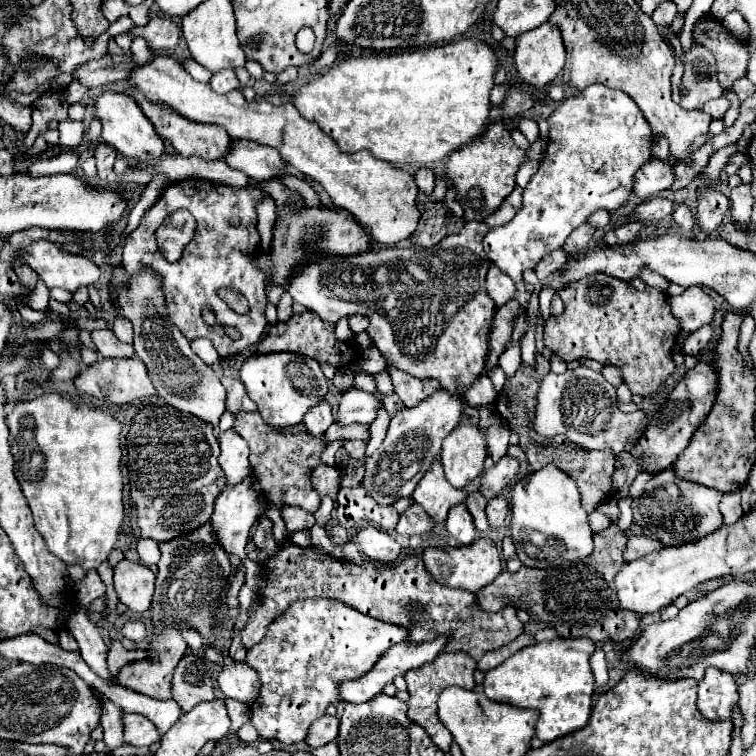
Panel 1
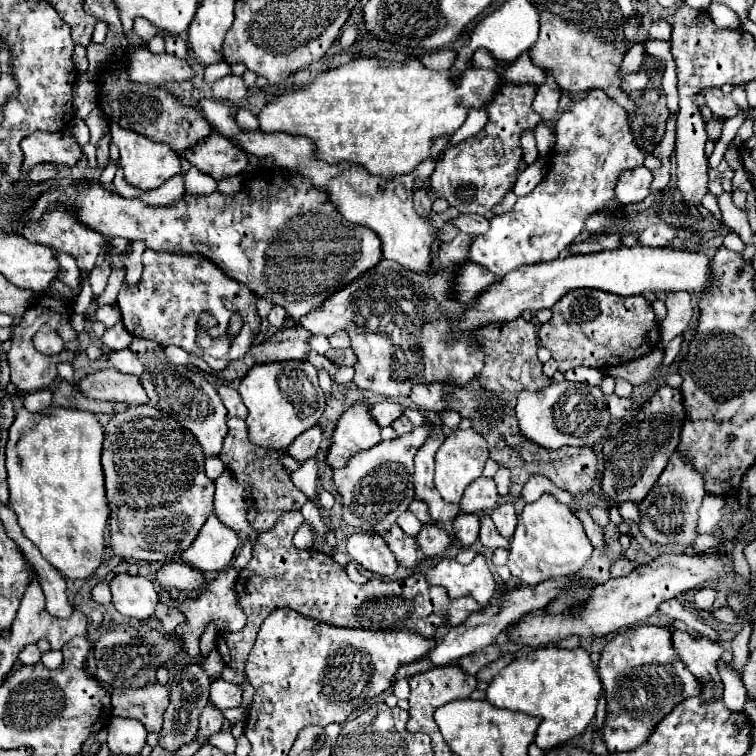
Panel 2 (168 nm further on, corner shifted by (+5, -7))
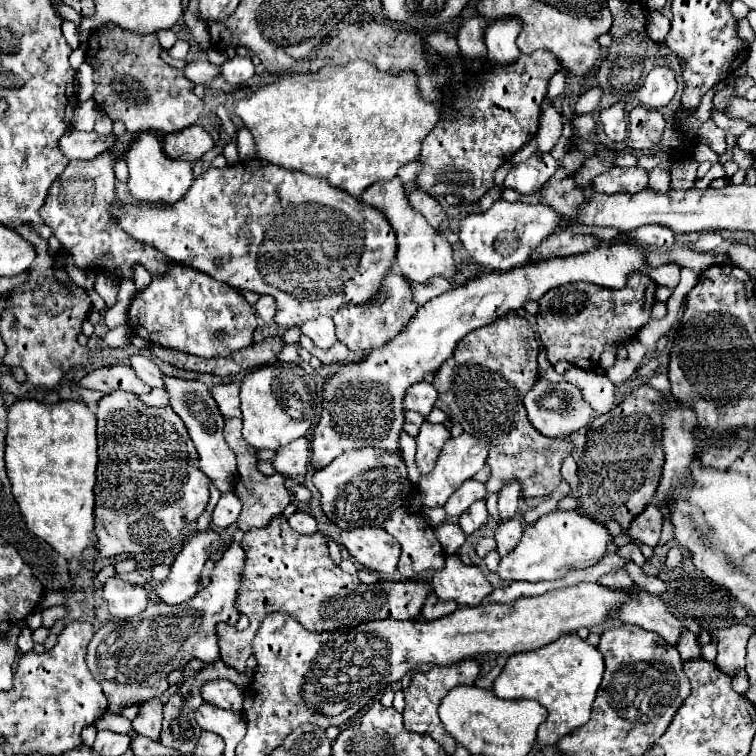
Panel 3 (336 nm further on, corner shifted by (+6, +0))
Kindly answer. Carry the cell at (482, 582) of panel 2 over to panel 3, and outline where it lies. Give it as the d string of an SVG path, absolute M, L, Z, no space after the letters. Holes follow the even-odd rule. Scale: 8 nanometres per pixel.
M447 555L445 567L431 577L433 593L439 599L455 599L465 605L479 605L491 591L491 583L477 565L465 565L459 555Z

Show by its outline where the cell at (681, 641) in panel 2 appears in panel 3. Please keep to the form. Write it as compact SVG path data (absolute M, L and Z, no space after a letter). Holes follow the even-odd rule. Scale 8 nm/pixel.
M635 589L635 595L631 595L631 603L619 607L615 617L623 623L639 625L647 631L661 635L673 647L677 647L679 637L685 631L683 623L671 611L667 611L665 603L643 589Z

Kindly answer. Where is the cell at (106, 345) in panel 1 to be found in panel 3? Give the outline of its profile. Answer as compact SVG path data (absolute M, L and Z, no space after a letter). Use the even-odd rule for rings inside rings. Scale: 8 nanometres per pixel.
M131 355L129 359L133 371L151 387L163 387L163 381L161 381L161 369L147 357L143 355Z

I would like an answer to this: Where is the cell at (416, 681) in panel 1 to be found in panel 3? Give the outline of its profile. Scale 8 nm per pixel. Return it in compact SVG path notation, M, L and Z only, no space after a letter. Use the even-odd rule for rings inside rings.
M463 659L463 663L453 663L453 665L447 665L447 667L433 667L431 671L427 673L419 673L415 671L413 677L411 677L411 685L405 689L405 711L403 711L403 719L405 719L405 729L413 731L413 733L419 733L419 735L429 735L433 737L443 749L447 755L453 755L457 743L455 739L443 729L439 717L437 717L437 707L441 703L441 699L453 689L453 687L459 687L459 685L473 685L475 679L479 675L479 663L475 659Z

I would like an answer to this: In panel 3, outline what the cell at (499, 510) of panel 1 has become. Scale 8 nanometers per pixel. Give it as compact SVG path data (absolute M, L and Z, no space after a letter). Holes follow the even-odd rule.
M507 483L501 491L499 491L499 517L501 521L507 521L515 515L517 511L517 501L519 501L519 483Z

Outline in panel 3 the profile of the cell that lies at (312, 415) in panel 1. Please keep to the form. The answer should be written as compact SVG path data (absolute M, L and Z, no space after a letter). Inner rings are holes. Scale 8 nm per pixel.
M303 437L303 439L295 439L287 447L279 449L277 457L273 459L273 465L275 465L277 473L281 473L297 483L305 483L309 457L311 457L309 441Z

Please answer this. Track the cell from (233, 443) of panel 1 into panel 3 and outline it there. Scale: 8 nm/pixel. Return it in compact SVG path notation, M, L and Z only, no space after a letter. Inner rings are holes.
M233 491L221 493L221 499L213 511L213 525L215 527L229 527L233 525L241 515L241 501L235 497Z

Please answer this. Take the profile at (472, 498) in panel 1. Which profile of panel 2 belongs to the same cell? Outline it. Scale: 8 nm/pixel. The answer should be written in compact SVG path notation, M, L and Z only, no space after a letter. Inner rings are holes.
M480 514L480 522L482 522L482 526L480 526L480 542L482 542L484 546L492 548L492 550L496 550L496 548L508 550L510 540L506 540L506 538L500 536L500 532L496 530L494 522L490 520L490 516L482 516L482 514Z

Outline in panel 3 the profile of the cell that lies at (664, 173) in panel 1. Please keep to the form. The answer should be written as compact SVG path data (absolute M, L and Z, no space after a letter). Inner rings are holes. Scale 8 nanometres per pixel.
M613 167L595 179L593 189L599 193L635 195L647 187L647 171L641 167Z

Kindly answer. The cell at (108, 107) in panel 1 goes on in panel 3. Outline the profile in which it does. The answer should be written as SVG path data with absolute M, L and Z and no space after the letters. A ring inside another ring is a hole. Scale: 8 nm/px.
M139 131L129 141L129 147L125 151L125 161L127 161L127 167L129 167L127 187L129 187L129 193L137 201L145 201L145 203L175 203L187 193L187 187L191 187L191 183L193 183L191 163L189 161L171 159L163 151L161 139L151 131Z

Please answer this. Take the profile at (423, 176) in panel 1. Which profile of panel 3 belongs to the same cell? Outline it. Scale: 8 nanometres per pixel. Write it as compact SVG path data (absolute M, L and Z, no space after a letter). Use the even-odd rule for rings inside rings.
M415 189L415 191L409 193L409 203L411 203L411 207L415 207L415 211L419 211L419 213L427 219L427 223L429 223L431 227L435 227L435 229L437 229L443 221L449 219L447 213L443 211L441 203L439 203L437 199L433 199L431 195L427 195L425 191L421 191L421 189Z

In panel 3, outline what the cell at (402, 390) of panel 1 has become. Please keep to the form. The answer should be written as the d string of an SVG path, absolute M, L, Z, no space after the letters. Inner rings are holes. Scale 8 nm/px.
M511 311L511 315L465 335L455 355L451 355L433 377L433 385L439 393L435 407L443 409L451 421L461 423L467 433L489 443L487 465L491 467L491 477L485 483L489 493L517 481L523 497L551 495L563 479L561 463L563 453L567 453L563 447L575 447L571 441L539 435L527 419L523 397L539 379L537 355L539 343L531 323Z

